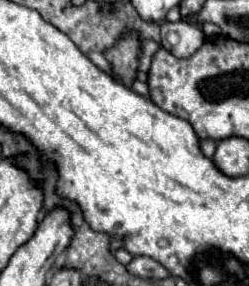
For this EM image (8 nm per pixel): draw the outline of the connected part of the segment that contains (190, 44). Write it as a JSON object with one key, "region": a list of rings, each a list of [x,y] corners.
{"region":[[[176,21],[176,23],[164,23],[162,25],[162,35],[178,35],[178,43],[172,45],[166,37],[162,37],[162,47],[166,51],[170,51],[172,55],[178,55],[180,59],[186,59],[190,57],[206,39],[206,35],[202,33],[200,27],[196,25],[190,25],[186,21]]]}

